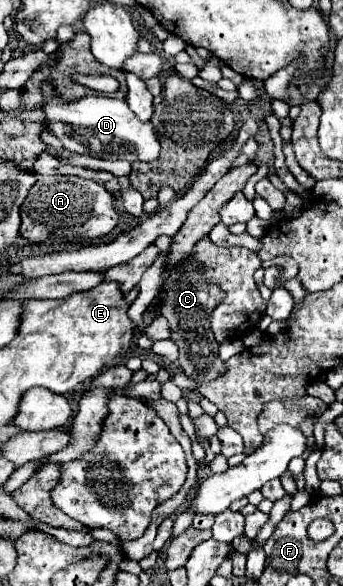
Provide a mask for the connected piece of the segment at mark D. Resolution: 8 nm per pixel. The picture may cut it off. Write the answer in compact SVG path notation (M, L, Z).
M44 82L46 90L46 118L50 132L62 140L64 148L74 154L84 154L100 160L128 160L128 162L152 162L160 154L160 142L152 122L140 122L140 118L128 108L126 100L90 96L78 102L58 102L54 90Z

